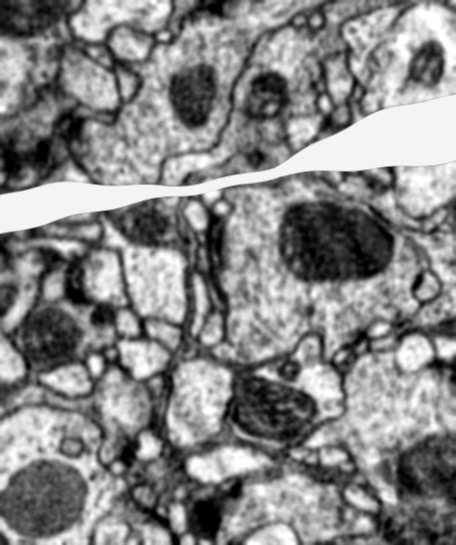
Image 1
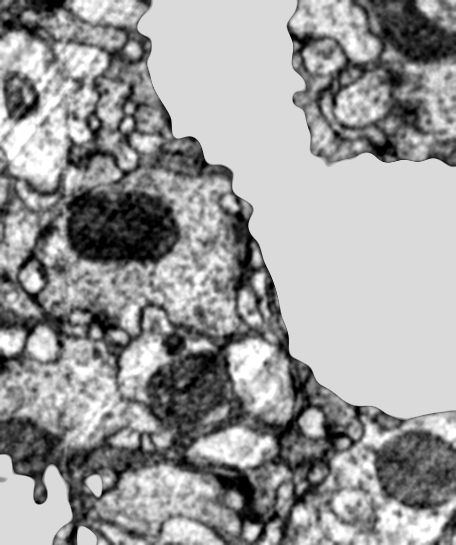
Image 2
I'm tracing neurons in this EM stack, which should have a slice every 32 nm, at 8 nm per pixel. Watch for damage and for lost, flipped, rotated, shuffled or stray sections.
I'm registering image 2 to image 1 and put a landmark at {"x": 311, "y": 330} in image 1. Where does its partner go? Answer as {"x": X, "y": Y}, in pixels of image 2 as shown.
{"x": 151, "y": 303}

